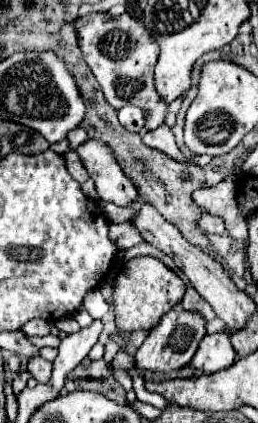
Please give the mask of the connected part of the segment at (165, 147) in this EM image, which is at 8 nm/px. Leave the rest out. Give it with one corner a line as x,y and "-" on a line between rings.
162,125
162,127
154,129
154,131
148,131
148,133
142,137
142,141
144,141
146,145
150,145
152,149
158,149
158,151
166,153
168,157
172,157
172,159
176,159
176,161
186,161
186,157
184,157
184,155
180,153
180,149
176,147
176,141
174,141
174,135
172,135
170,127
166,127
166,125

